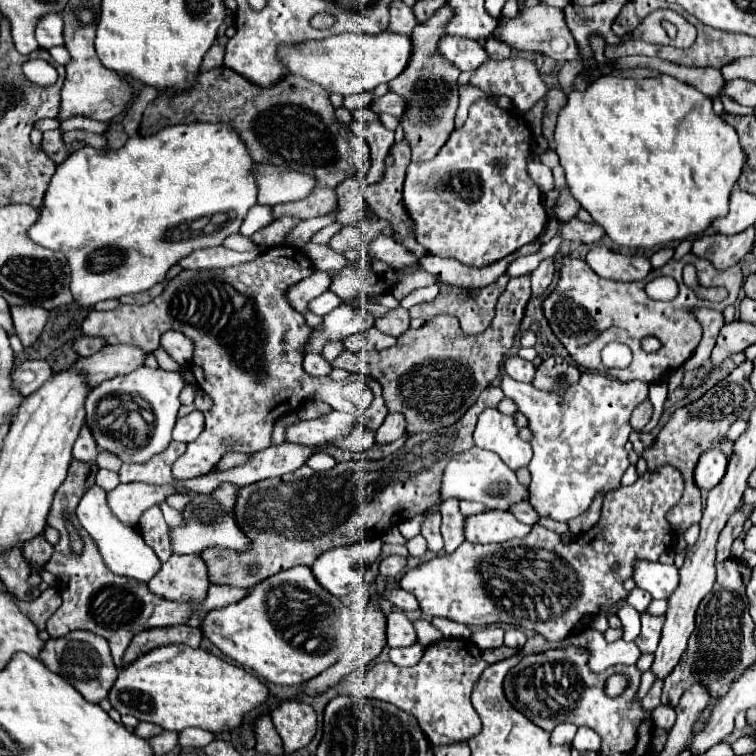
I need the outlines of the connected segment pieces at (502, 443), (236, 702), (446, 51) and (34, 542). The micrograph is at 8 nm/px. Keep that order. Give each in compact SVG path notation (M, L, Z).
M498 408L484 410L478 416L474 442L484 450L496 452L504 460L504 464L512 470L528 466L532 458L530 442L518 438L518 426L514 416L502 414Z
M162 646L162 648L154 648L142 654L138 660L134 660L124 670L120 670L108 694L108 700L112 708L116 708L120 714L132 714L142 722L160 724L164 730L182 732L184 728L194 726L194 728L202 728L210 732L222 732L222 730L240 726L242 716L250 712L254 706L262 704L266 696L268 696L268 688L258 680L258 676L254 676L252 672L244 668L228 664L202 648Z
M450 34L438 40L438 52L442 54L442 58L448 58L452 64L456 64L462 72L476 70L488 60L486 50L476 40L458 38Z
M42 532L42 534L34 536L30 542L24 542L22 552L24 552L24 558L26 560L30 560L38 568L42 568L50 560L50 556L54 552L54 546L44 538L44 532Z

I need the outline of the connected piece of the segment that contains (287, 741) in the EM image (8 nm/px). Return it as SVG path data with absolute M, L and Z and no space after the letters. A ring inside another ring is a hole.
M290 698L270 712L272 722L282 736L284 750L294 752L304 748L316 734L316 714L310 704Z

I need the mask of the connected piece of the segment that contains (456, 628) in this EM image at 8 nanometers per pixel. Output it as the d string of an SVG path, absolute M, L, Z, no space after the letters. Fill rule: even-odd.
M436 618L434 626L442 632L444 638L470 638L470 634L472 634L468 626L462 626L462 624L446 620L446 618Z

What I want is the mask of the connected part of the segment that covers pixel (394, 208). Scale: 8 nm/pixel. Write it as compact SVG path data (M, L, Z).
M402 140L400 144L394 146L394 166L384 174L384 180L378 182L378 184L372 184L372 186L366 186L364 188L364 198L366 202L370 204L370 208L374 210L374 214L382 220L388 220L390 226L394 226L394 242L402 244L408 252L412 252L414 256L422 258L426 254L426 250L414 240L414 234L412 234L412 220L408 218L406 210L404 210L404 204L402 204L402 182L404 182L404 176L406 176L406 166L410 164L410 146Z

